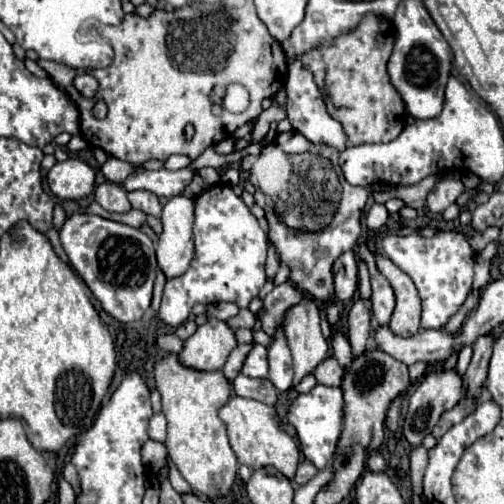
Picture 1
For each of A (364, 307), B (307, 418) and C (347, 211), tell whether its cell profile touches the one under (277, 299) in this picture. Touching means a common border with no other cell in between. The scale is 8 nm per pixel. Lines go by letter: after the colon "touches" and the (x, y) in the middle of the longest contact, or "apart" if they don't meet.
A: apart
B: apart
C: touches (297, 288)

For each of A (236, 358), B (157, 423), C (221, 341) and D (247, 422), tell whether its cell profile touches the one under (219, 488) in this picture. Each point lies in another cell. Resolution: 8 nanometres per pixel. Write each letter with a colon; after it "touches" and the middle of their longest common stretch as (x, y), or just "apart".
A: touches (224, 376)
B: touches (165, 426)
C: touches (194, 368)
D: touches (226, 431)

